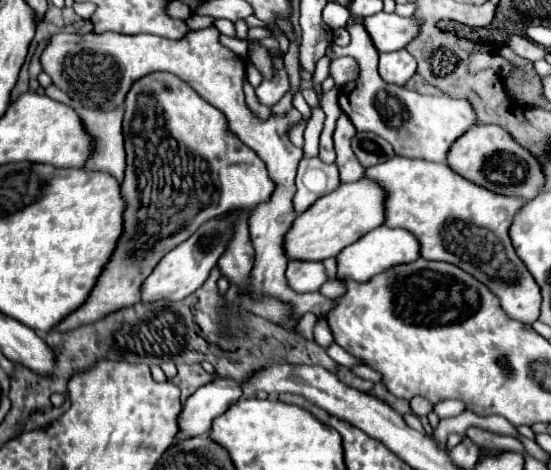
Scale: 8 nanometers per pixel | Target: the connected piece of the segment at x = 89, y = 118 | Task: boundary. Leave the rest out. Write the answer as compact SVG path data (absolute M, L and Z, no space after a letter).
M58 86L46 88L46 96L64 102L72 106L80 116L86 126L86 130L94 136L96 140L96 152L94 156L86 162L84 168L94 168L102 172L110 172L116 180L124 178L124 138L122 138L122 114L124 108L116 110L88 110L82 104L74 102L66 92L62 92Z

